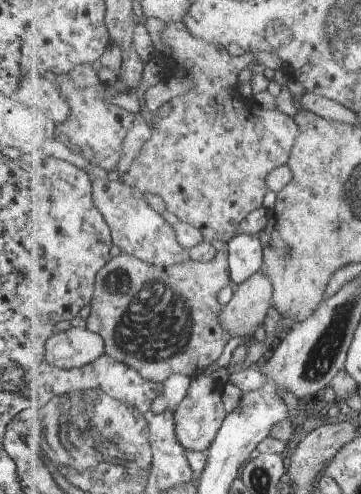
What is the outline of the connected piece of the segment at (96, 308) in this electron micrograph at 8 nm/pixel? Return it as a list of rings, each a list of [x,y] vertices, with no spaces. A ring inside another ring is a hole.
[[[227,250],[217,251],[213,261],[185,260],[173,266],[150,265],[122,252],[100,270],[96,279],[96,292],[93,295],[87,328],[104,338],[106,354],[132,366],[147,381],[164,385],[169,377],[176,374],[198,376],[223,355],[225,345],[231,339],[217,321],[223,307],[219,299],[221,290],[232,284]]]

